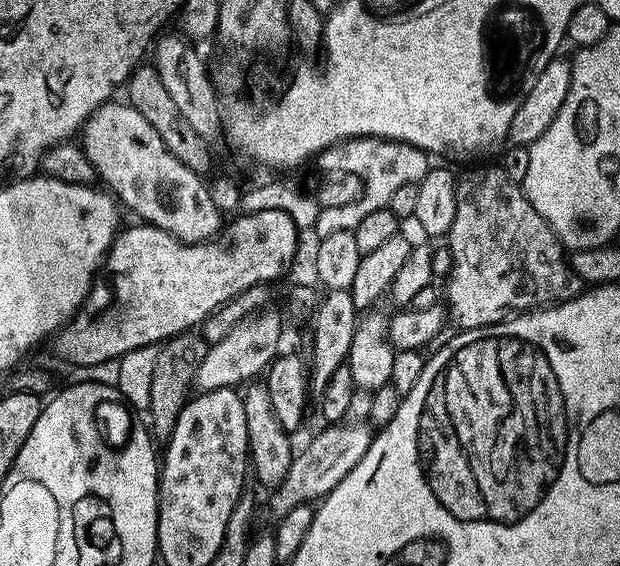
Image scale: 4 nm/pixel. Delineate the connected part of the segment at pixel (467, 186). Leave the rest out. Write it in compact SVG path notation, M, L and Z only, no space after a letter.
M496 165L469 170L457 178L455 220L447 235L447 247L453 263L443 282L443 298L452 325L461 330L494 326L497 322L504 322L514 312L544 307L560 299L571 283L567 254L557 235L526 200L524 189Z

